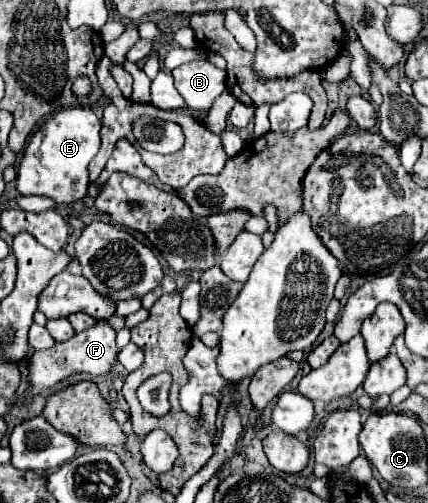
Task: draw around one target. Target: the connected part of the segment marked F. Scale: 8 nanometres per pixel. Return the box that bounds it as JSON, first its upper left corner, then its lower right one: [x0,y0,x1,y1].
[26,320,118,396]

